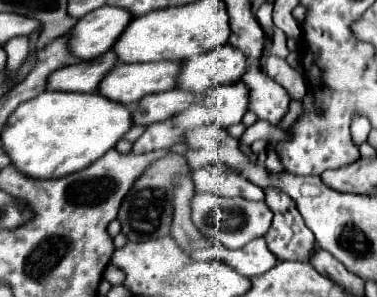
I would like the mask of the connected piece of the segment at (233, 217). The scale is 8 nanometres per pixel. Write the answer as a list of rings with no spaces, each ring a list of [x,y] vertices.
[[[195,193],[191,199],[191,221],[195,227],[217,241],[221,241],[225,247],[239,249],[247,245],[249,241],[263,237],[271,225],[273,213],[263,201],[249,201],[241,197],[219,197],[213,193]]]

